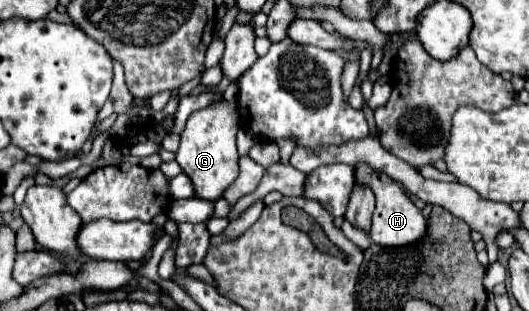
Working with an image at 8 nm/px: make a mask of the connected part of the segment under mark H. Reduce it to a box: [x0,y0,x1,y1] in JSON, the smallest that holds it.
[356,163,428,247]

